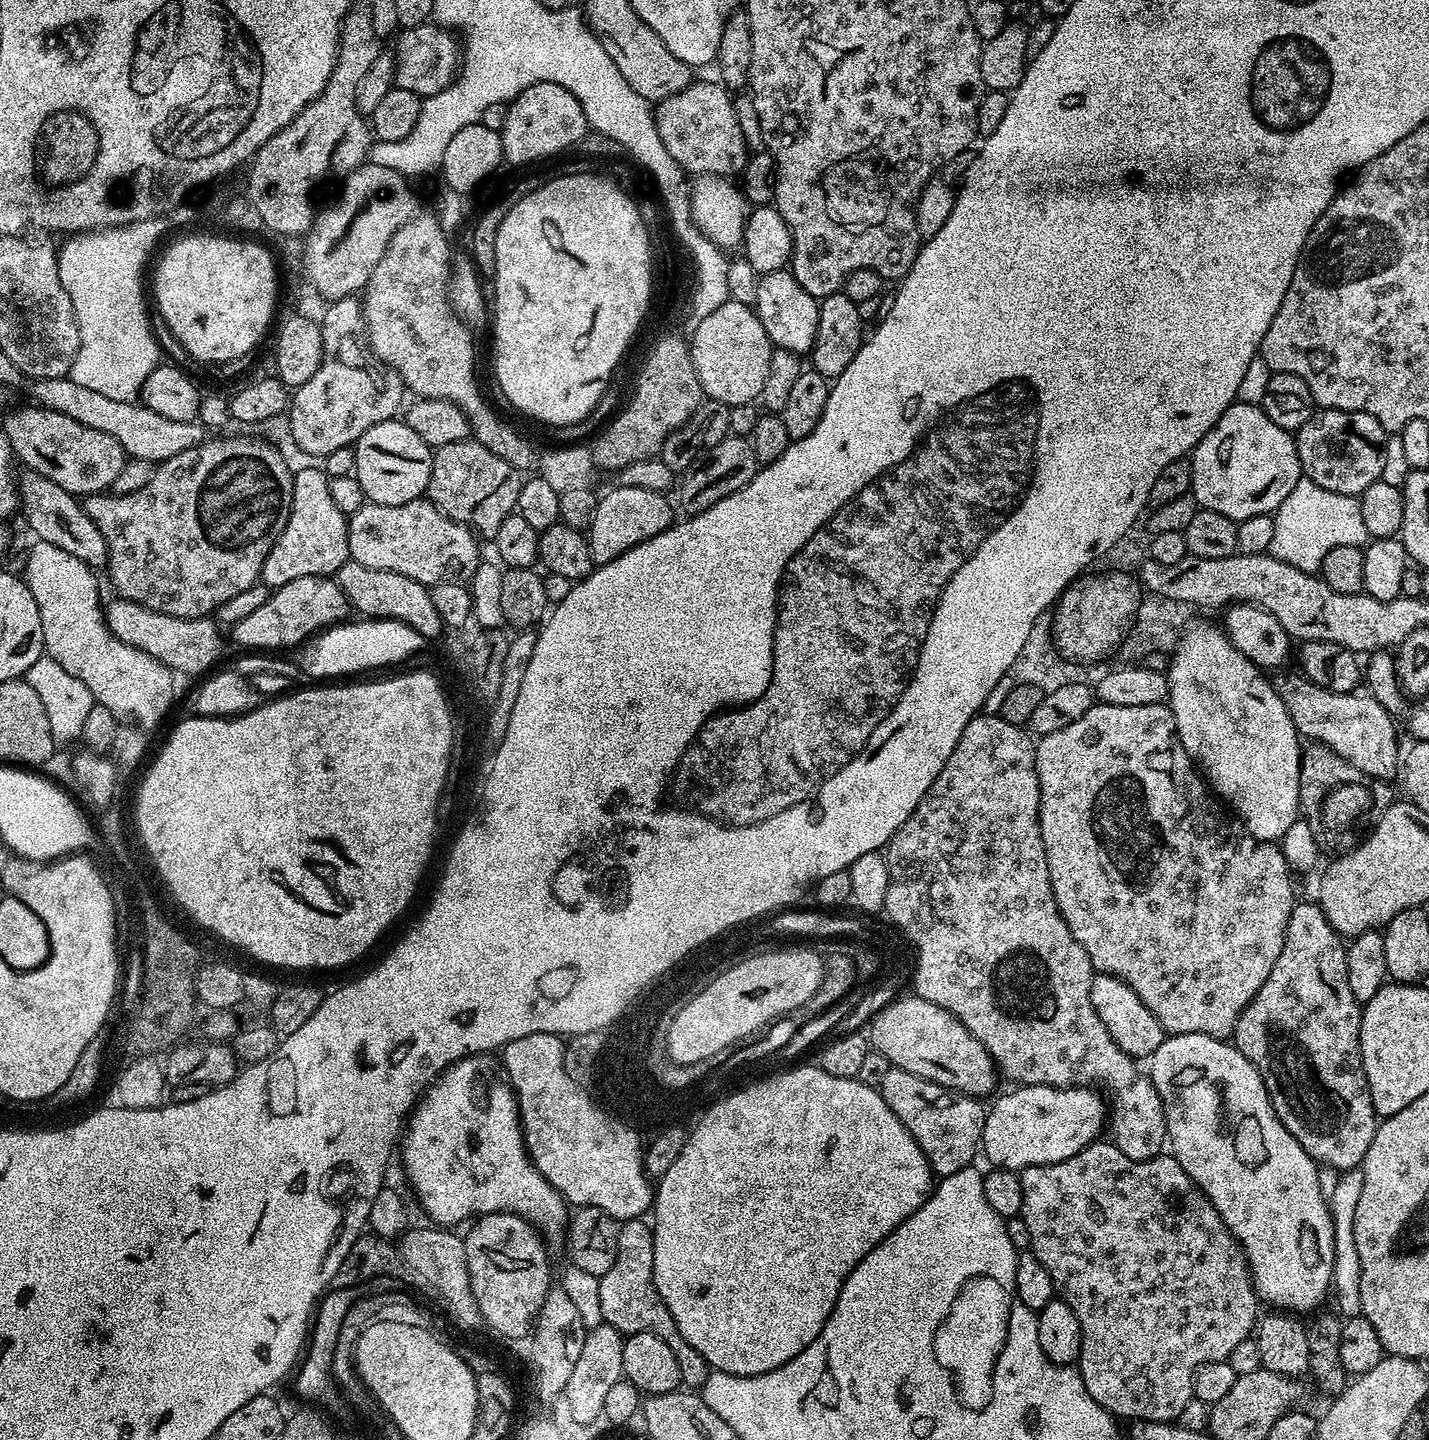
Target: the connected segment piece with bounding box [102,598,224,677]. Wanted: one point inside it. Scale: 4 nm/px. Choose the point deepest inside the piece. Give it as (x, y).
(188, 645)

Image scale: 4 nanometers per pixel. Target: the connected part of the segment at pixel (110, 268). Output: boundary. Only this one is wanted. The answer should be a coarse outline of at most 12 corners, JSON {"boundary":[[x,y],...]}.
{"boundary":[[163,219],[69,235],[70,379],[135,401],[162,363],[144,263]]}

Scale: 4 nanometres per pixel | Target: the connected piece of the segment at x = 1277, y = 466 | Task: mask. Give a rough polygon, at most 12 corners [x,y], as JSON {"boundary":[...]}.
{"boundary":[[1232,404],[1191,453],[1200,508],[1275,513],[1300,479],[1293,433]]}

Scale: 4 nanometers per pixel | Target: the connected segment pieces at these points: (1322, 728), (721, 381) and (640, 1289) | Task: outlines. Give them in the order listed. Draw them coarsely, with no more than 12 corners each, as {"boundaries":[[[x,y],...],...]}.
{"boundaries":[[[1271,681],[1301,737],[1391,781],[1402,746],[1371,694]],[[729,298],[690,333],[707,399],[759,401],[774,345]],[[644,1218],[619,1225],[614,1266],[599,1277],[599,1319],[649,1332],[678,1358],[681,1385],[703,1389],[706,1358],[682,1338],[654,1286]]]}

